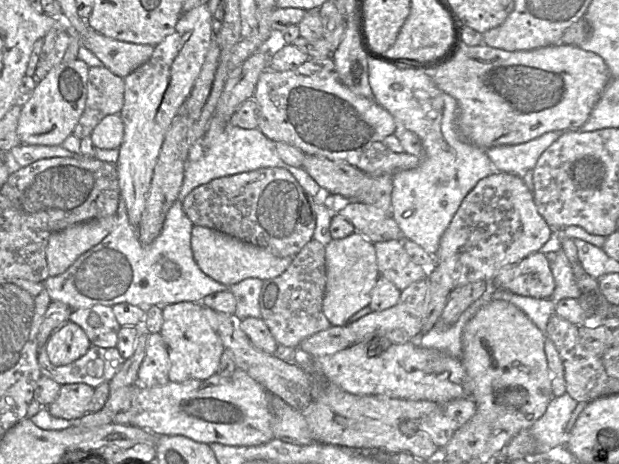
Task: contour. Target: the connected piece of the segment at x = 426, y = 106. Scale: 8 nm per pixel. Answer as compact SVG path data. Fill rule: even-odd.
M375 59L367 61L369 84L375 101L405 128L413 132L420 139L423 147L422 159L416 168L400 171L393 175L392 212L390 215L402 231L404 239L417 243L432 256L436 255L441 237L462 201L481 179L494 172L510 173L522 178L529 170L534 169L541 154L566 132L547 132L536 139L518 145L479 148L466 140L457 127L457 101L440 90L425 71L395 68Z

